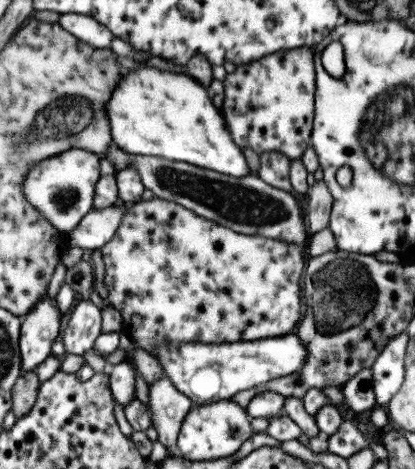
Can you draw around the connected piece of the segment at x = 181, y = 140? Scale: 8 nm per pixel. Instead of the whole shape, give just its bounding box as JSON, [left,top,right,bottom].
[107,65,251,178]

